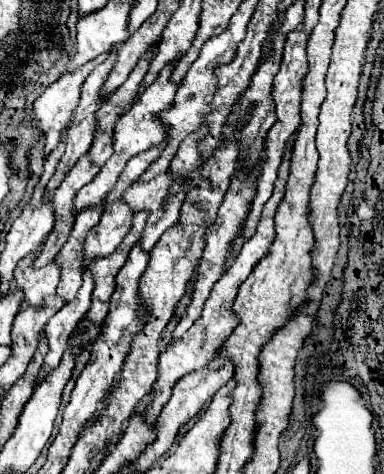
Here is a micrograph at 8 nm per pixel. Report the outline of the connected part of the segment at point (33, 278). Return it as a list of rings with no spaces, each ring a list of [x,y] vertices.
[[[40,249],[32,251],[28,257],[24,257],[16,271],[16,287],[20,287],[24,291],[24,303],[22,309],[30,305],[40,305],[44,301],[44,297],[56,293],[56,285],[60,283],[60,265],[58,263],[48,263],[40,269],[34,269],[32,263],[34,259],[40,255]]]

